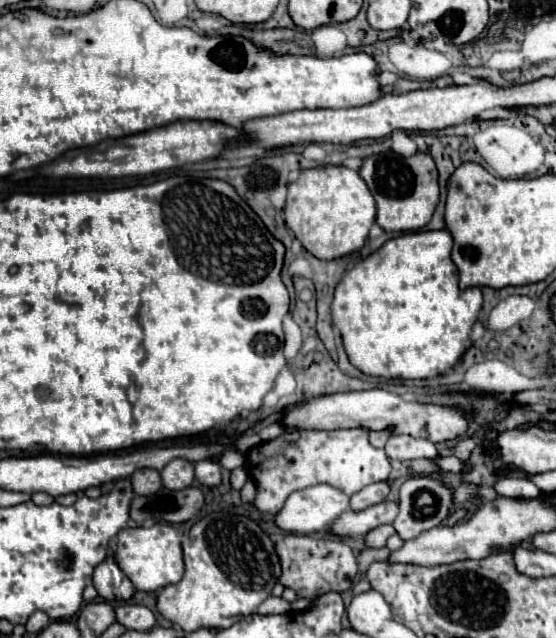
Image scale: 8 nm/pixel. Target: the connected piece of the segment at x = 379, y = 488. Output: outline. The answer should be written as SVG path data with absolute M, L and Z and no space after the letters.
M387 481L367 485L351 497L351 511L363 511L371 505L381 503L387 497L387 493L389 493L389 483Z

